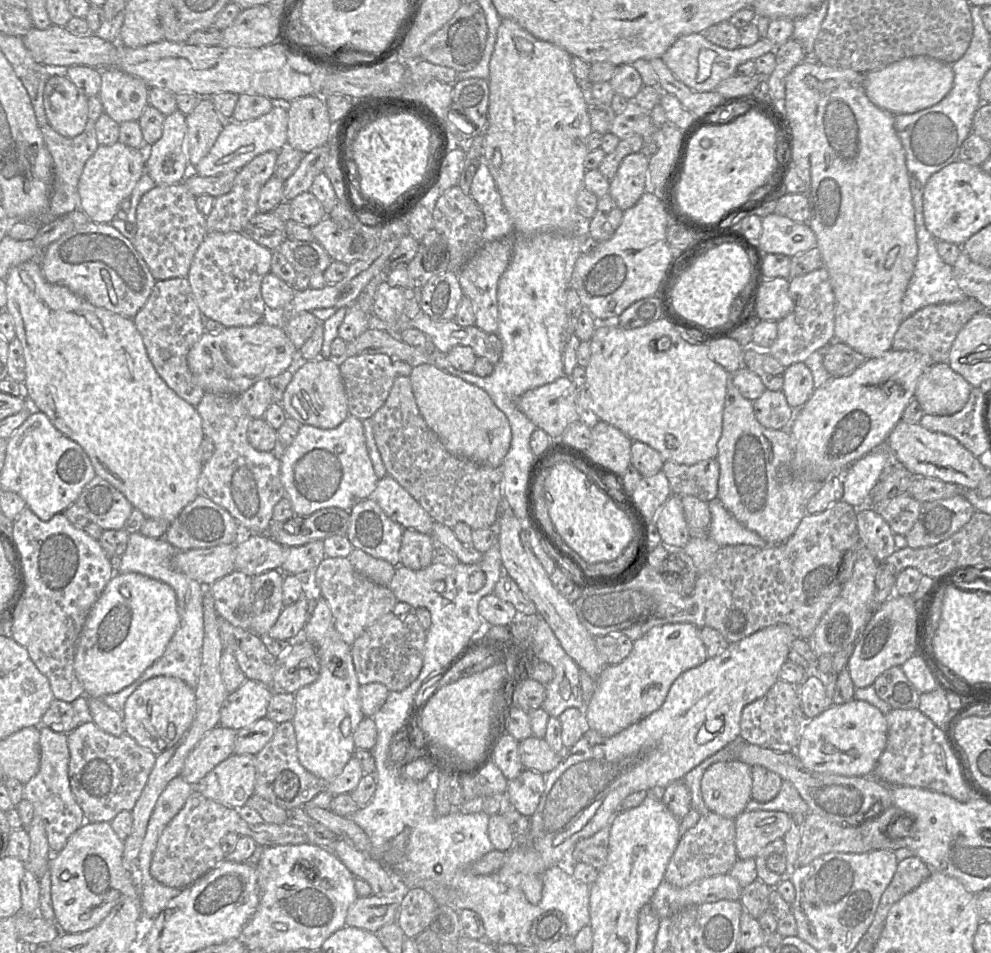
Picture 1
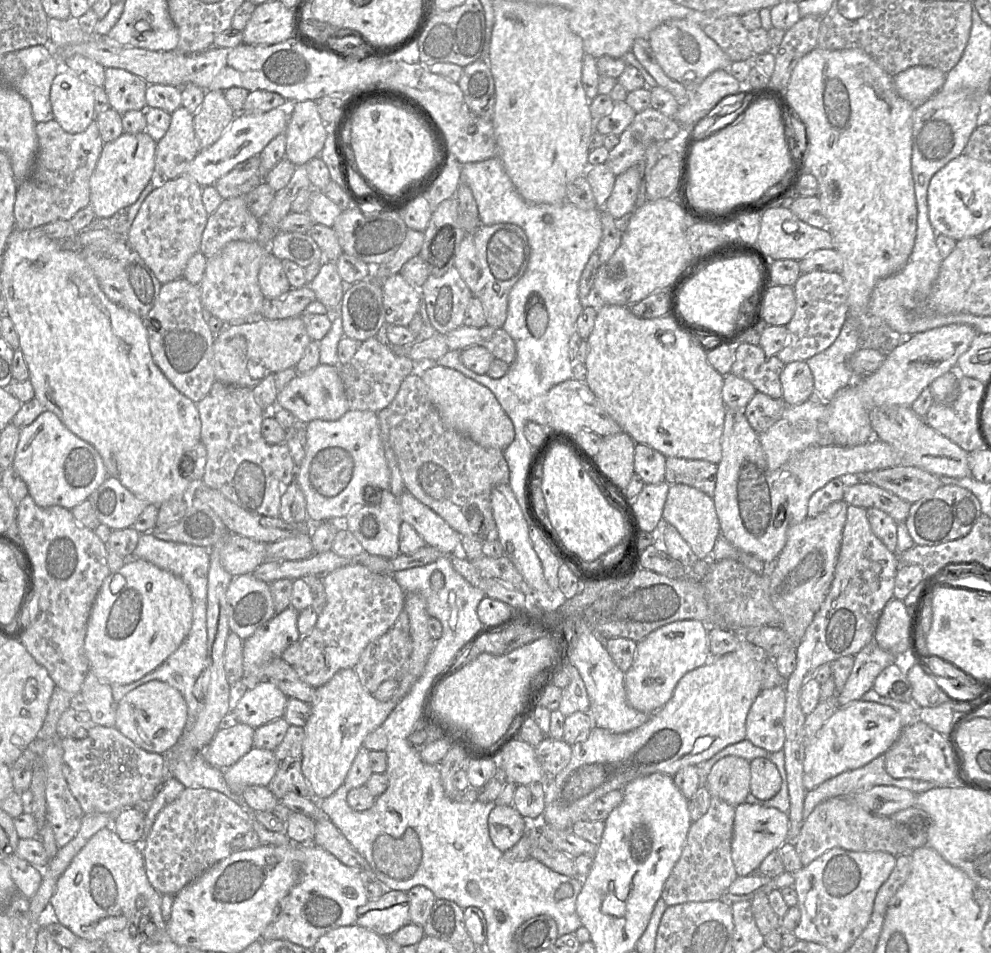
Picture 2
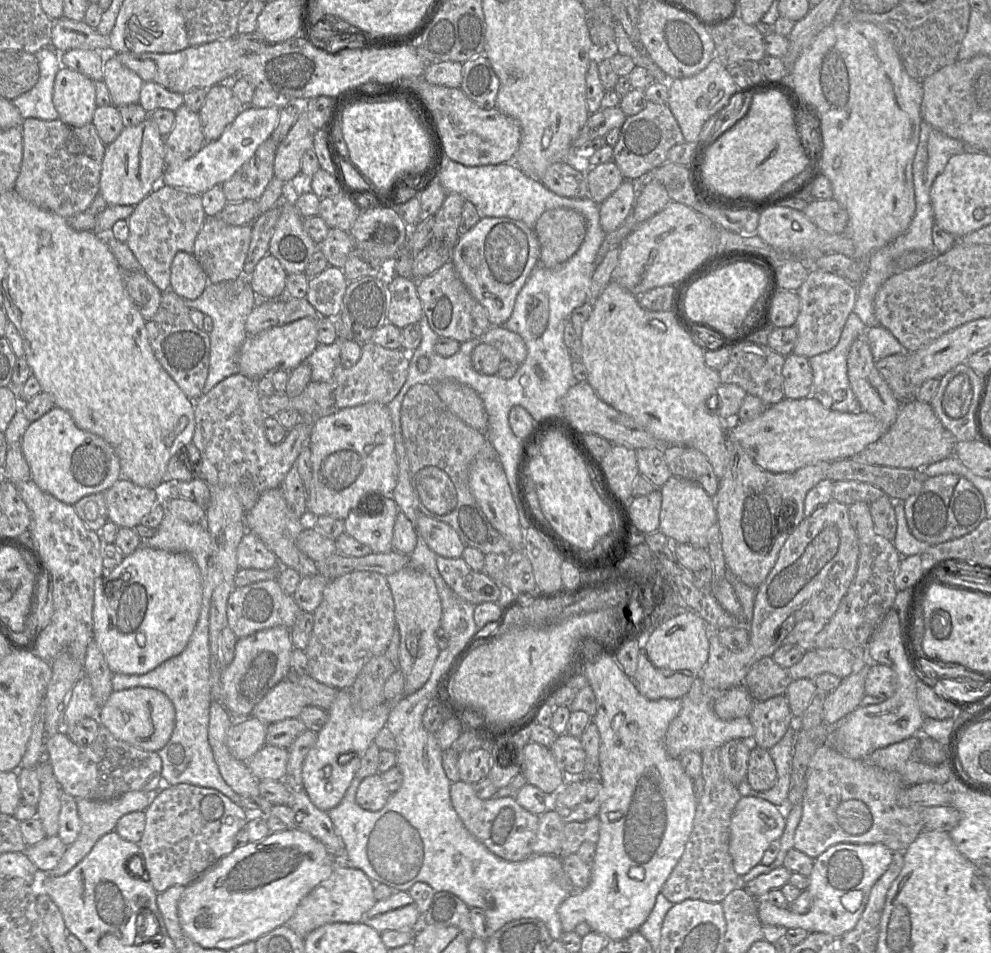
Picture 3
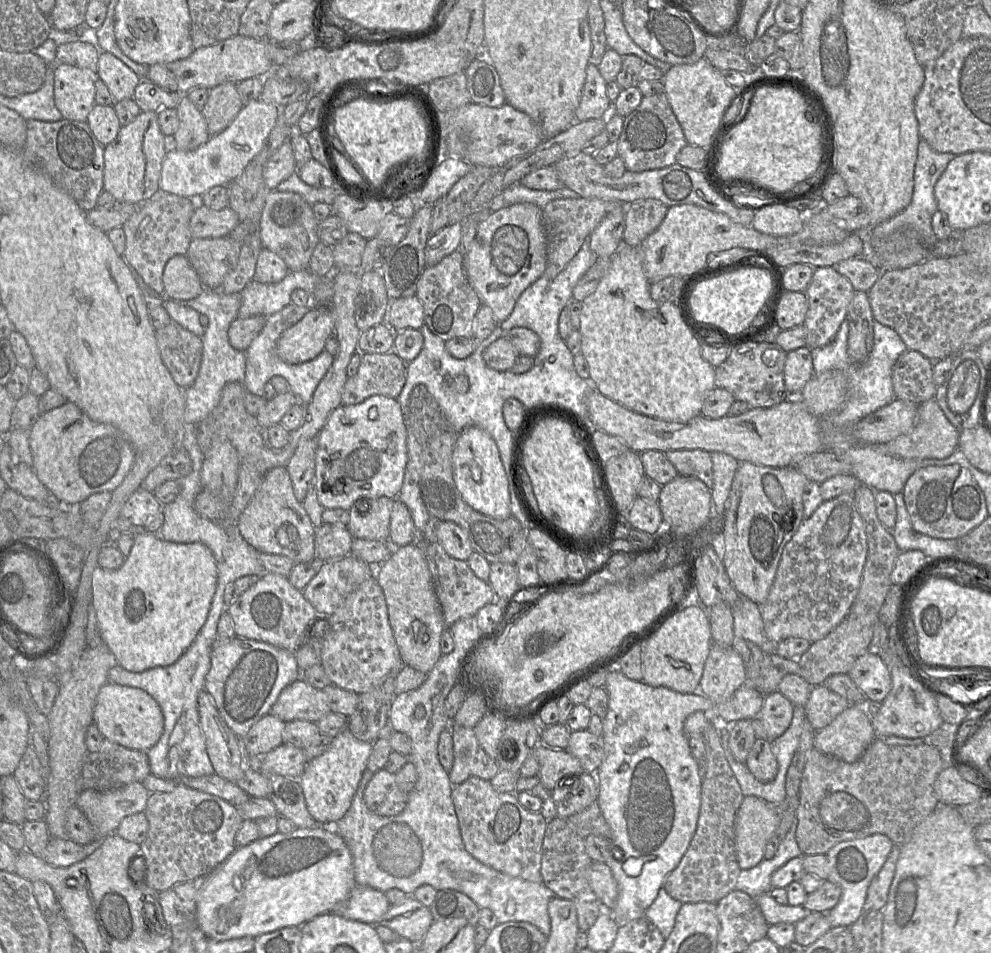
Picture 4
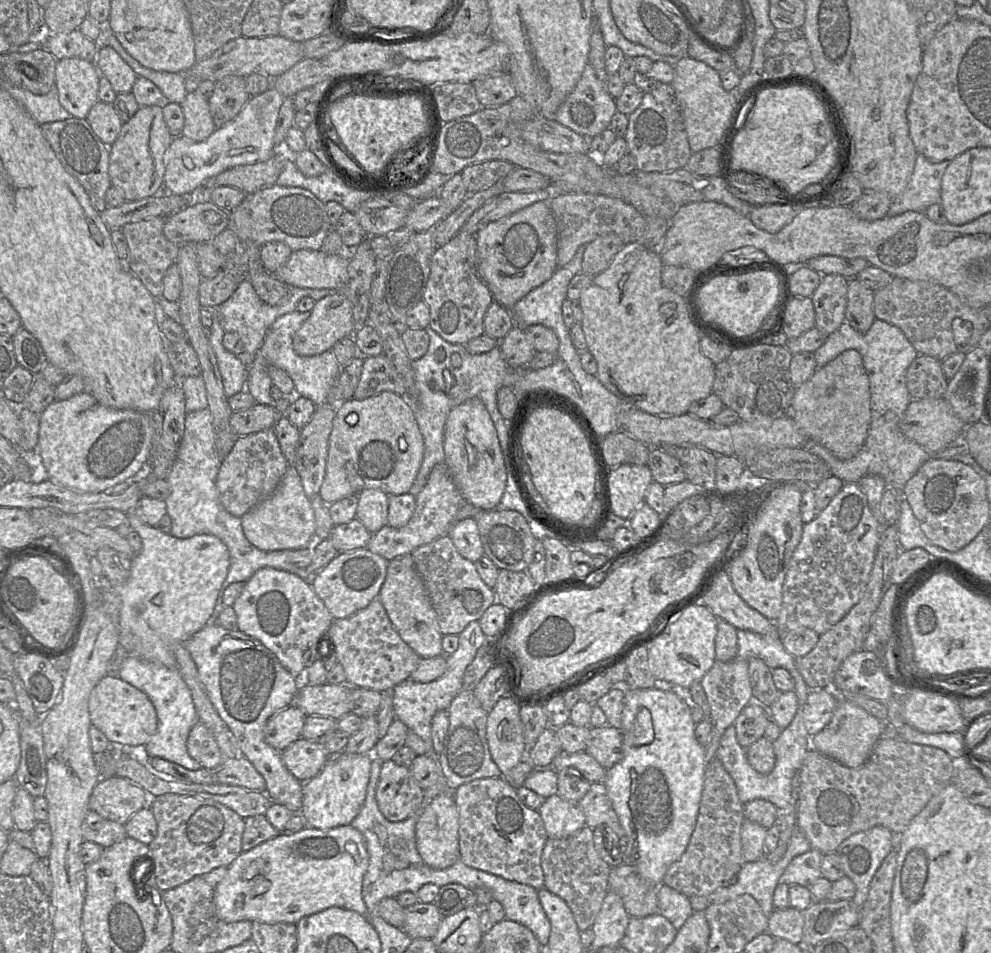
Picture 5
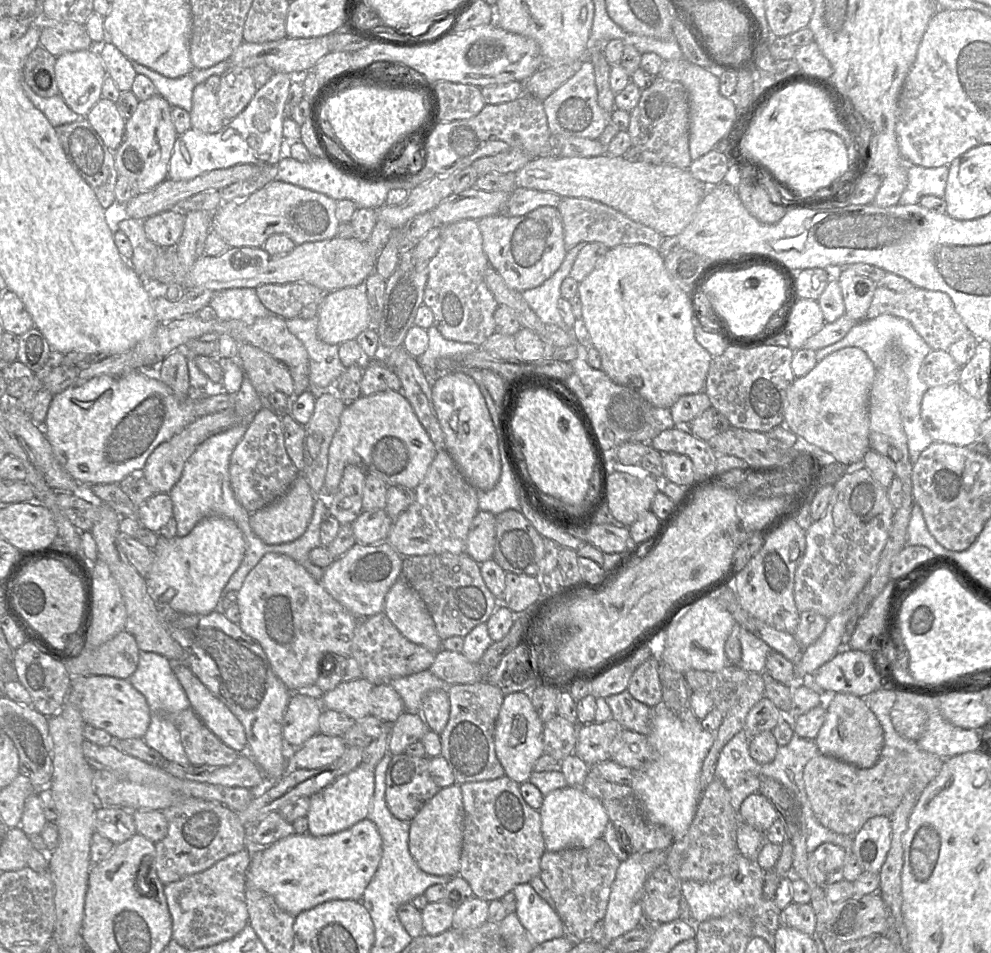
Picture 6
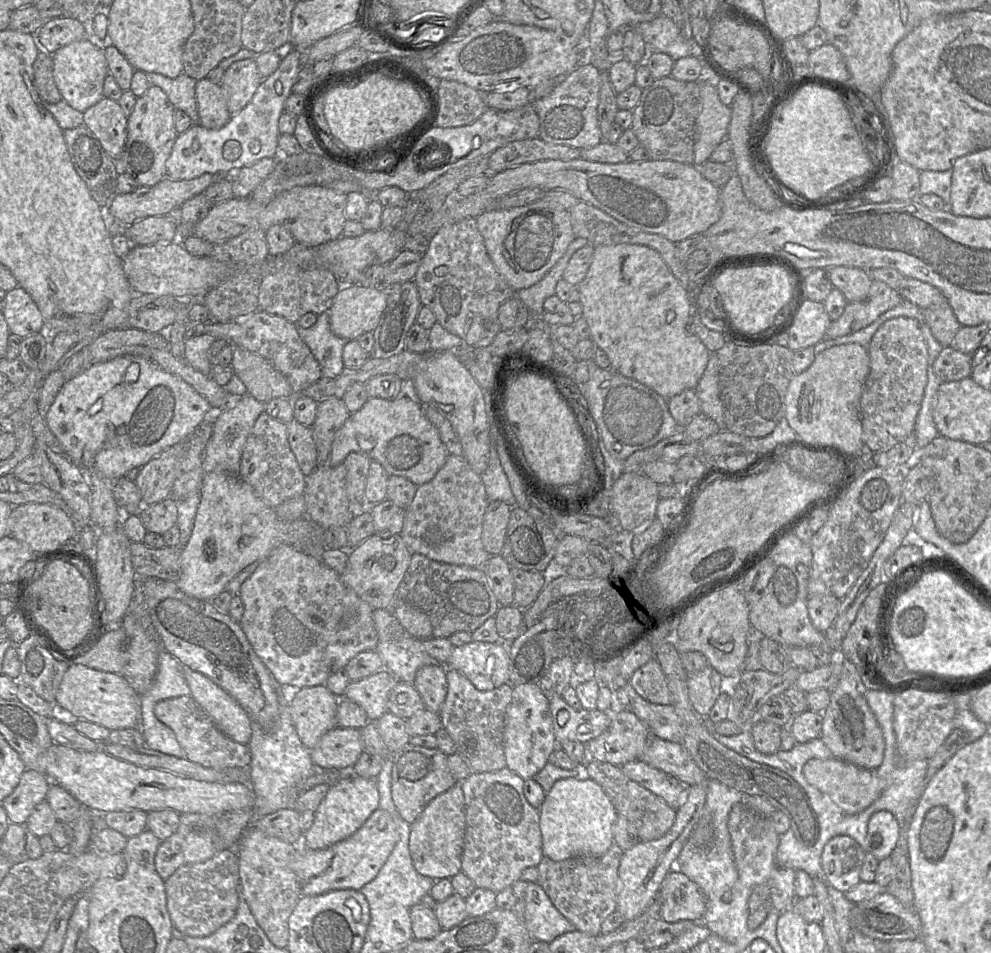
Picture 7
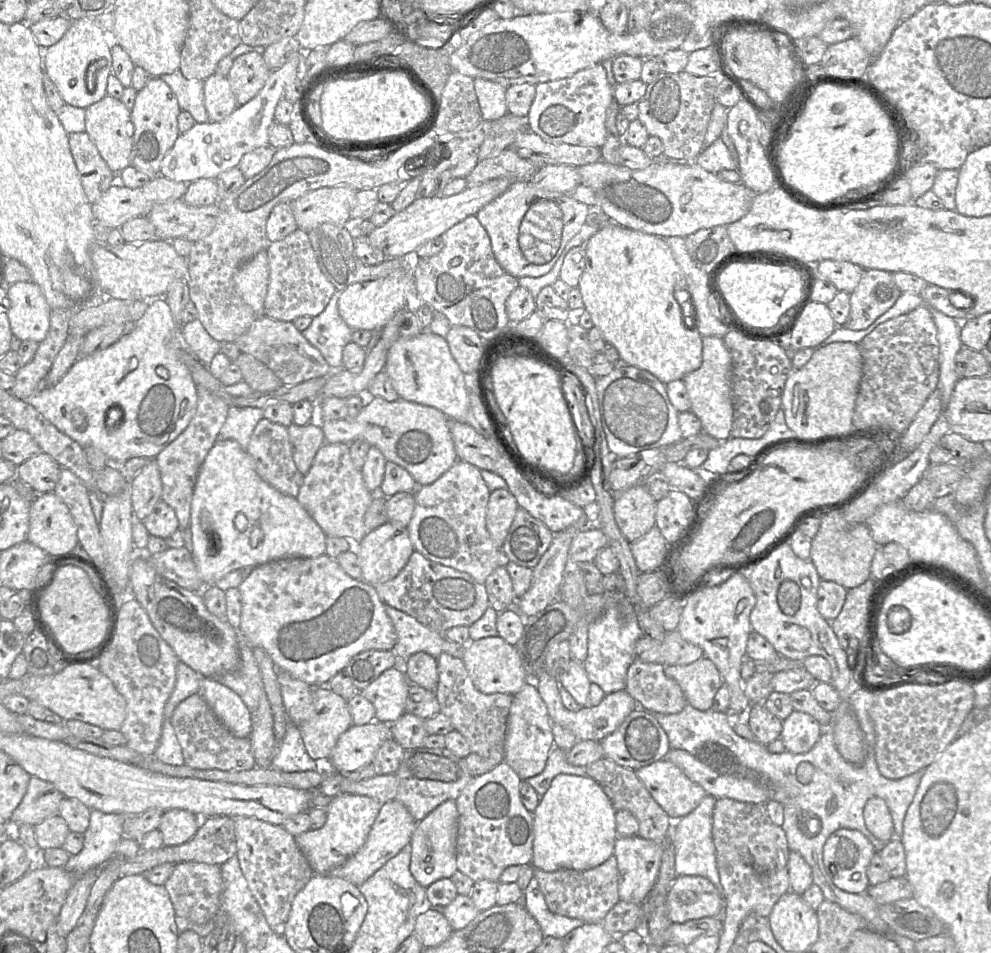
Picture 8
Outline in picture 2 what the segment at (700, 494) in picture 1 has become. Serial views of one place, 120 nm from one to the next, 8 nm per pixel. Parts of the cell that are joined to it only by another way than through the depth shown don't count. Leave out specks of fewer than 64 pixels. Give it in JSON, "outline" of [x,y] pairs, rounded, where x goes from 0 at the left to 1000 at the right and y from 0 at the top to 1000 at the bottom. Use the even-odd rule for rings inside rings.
{"outline":[[[672,480],[671,505],[701,511],[719,523],[724,505],[724,487],[713,483]]]}

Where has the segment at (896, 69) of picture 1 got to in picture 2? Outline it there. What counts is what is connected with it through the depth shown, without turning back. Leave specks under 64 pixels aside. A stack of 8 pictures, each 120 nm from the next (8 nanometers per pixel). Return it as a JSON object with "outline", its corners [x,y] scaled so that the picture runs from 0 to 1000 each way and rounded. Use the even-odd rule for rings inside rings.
{"outline":[[[920,69],[901,80],[905,98],[922,110],[927,110],[952,91],[955,77],[938,69]]]}

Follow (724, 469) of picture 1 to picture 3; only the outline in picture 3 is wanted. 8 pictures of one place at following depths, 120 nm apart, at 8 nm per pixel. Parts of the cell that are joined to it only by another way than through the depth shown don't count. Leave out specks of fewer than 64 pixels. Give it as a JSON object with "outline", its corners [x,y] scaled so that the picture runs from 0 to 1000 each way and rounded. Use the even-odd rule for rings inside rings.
{"outline":[[[920,420],[909,425],[904,442],[886,462],[858,482],[872,487],[931,492],[963,477],[965,466],[966,462],[951,446],[938,423]],[[734,459],[732,468],[736,475],[736,484],[730,501],[726,504],[725,515],[720,522],[731,588],[734,596],[743,605],[751,613],[764,618],[781,595],[794,565],[812,544],[812,522],[825,506],[834,503],[839,485],[825,485],[808,490],[801,495],[780,496],[767,491],[759,477],[745,463],[737,462]]]}

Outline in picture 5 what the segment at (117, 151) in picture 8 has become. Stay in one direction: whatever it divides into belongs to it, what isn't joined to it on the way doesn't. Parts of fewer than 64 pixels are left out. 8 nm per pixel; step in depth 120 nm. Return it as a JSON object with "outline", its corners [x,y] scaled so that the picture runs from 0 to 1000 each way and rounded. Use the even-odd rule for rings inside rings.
{"outline":[[[101,105],[92,113],[87,126],[108,153],[112,153],[116,149],[125,129],[114,109]]]}

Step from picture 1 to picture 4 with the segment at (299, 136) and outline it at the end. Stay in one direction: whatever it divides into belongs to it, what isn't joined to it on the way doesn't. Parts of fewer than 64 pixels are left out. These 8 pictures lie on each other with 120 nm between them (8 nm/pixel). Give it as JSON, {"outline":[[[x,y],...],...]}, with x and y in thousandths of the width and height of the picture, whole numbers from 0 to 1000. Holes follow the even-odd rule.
{"outline":[[[294,145],[281,155],[273,164],[265,178],[265,187],[269,196],[277,199],[280,195],[289,189],[298,177],[298,165]]]}

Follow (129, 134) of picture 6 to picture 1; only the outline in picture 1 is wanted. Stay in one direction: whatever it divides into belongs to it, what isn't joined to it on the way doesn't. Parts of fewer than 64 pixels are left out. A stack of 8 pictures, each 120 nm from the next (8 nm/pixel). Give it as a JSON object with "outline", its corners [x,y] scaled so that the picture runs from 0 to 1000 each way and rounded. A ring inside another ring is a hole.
{"outline":[[[122,149],[101,152],[87,170],[79,192],[80,219],[95,234],[111,234],[123,211],[131,208],[137,193],[147,179],[147,157]]]}

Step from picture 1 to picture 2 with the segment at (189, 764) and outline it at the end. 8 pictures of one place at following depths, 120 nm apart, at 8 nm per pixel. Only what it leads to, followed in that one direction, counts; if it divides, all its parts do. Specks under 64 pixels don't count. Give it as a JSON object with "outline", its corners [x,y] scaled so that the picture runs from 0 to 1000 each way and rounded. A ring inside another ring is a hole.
{"outline":[[[239,758],[225,760],[204,789],[207,797],[224,808],[231,806],[255,785],[256,766]]]}

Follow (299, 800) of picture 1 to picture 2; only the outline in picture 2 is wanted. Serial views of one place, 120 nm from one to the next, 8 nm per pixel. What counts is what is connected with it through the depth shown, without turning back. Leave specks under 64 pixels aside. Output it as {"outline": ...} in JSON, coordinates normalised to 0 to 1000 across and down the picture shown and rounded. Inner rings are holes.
{"outline":[[[293,761],[287,775],[275,788],[280,797],[280,809],[269,826],[281,839],[291,831],[316,836],[305,812],[306,776],[306,763]]]}

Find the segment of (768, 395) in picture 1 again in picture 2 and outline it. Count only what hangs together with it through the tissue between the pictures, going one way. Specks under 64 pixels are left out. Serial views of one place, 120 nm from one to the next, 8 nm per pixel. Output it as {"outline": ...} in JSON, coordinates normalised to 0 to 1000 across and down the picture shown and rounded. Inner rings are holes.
{"outline":[[[764,410],[751,428],[751,433],[758,448],[767,455],[788,439],[792,428],[789,419],[781,419]]]}

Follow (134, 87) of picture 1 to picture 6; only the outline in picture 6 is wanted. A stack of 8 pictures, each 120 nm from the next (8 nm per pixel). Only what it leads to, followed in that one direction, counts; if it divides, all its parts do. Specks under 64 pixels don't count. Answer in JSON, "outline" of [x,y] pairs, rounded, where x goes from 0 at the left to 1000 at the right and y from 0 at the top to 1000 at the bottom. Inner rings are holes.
{"outline":[[[103,42],[99,56],[107,72],[107,80],[112,80],[118,92],[130,95],[138,79],[131,62],[129,62],[114,45],[105,45]]]}

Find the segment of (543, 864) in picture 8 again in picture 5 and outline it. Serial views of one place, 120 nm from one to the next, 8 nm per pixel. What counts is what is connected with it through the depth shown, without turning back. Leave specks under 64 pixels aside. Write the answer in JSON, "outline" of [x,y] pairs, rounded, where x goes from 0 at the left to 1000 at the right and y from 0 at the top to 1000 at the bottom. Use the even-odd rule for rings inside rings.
{"outline":[[[560,833],[548,839],[543,849],[553,879],[567,880],[591,867],[590,856],[583,844]]]}

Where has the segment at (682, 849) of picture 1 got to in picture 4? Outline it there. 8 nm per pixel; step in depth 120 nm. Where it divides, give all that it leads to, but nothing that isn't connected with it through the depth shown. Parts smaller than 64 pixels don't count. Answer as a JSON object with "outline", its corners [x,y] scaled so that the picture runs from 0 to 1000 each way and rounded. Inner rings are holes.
{"outline":[[[715,751],[714,762],[709,767],[711,797],[713,801],[711,815],[708,818],[707,846],[701,875],[684,909],[670,923],[669,932],[680,943],[690,948],[714,946],[724,948],[728,942],[741,934],[748,911],[744,903],[741,861],[751,834],[747,824],[736,804],[726,774],[727,759]]]}

